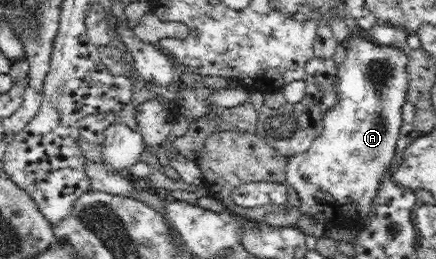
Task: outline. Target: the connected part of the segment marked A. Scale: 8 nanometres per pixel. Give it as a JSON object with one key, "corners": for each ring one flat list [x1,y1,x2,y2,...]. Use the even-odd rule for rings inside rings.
{"corners":[[345,18,344,20,349,24,350,32,355,28,357,29,358,33,357,37,353,37,350,43,346,42,345,46,348,53,345,56,345,60,339,66,336,75,338,104,336,104,334,108,330,109,329,112,324,114,322,132,311,144,311,147,308,148,308,150,304,153,296,153,294,156,287,157,288,162,286,162,285,180,290,186,292,186,292,188,294,188,294,190,296,190,299,199,301,200,300,211,304,215,309,216,318,222,325,222,329,225,329,227,338,225,347,227,349,229,354,229,365,226,365,222,373,215,373,198,378,194,382,175,385,174,387,166,393,161,395,155,397,140,399,139,401,128,403,127,403,106,408,100,408,57,406,56,405,50,392,46,378,45,372,41,368,42,368,40,364,40,362,36,359,35,360,33,356,21,354,21,352,18]]}

